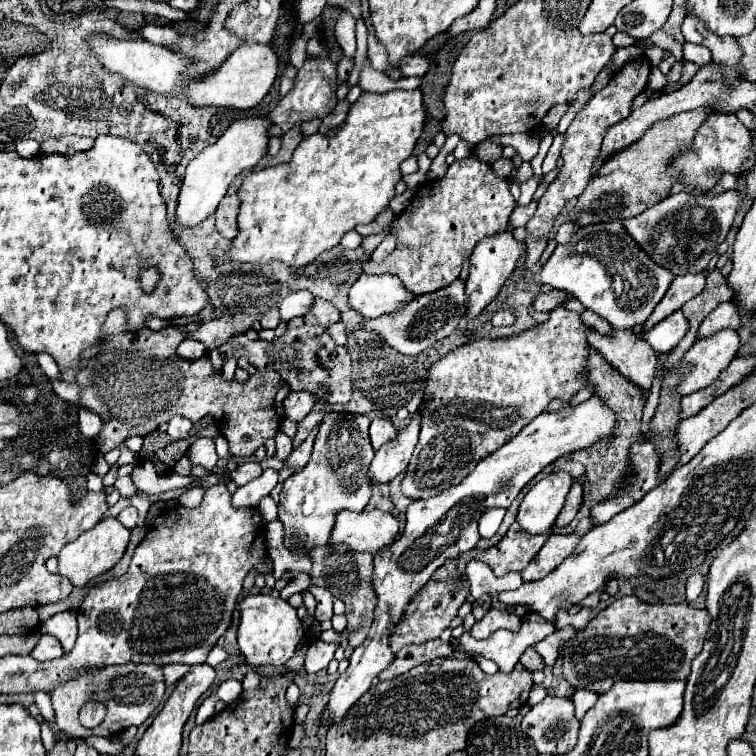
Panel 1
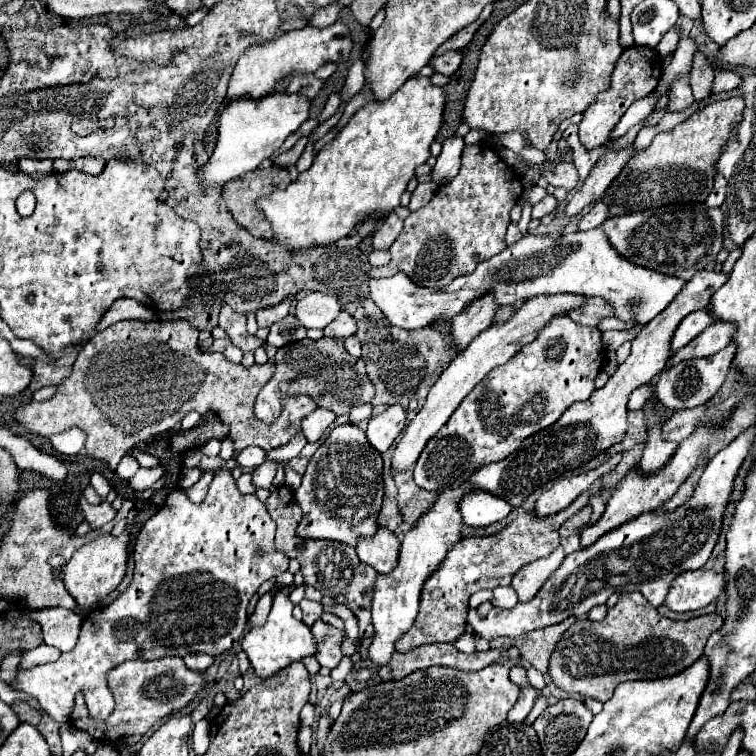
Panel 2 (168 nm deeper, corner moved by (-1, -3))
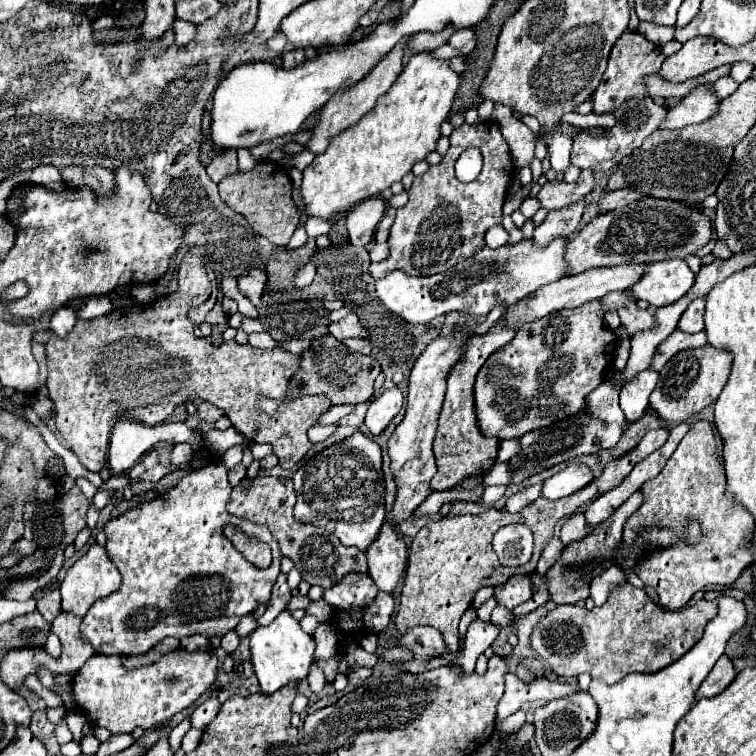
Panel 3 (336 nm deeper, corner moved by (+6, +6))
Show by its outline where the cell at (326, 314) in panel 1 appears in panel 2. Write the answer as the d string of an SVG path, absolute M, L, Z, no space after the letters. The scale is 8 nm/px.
M341 311L339 319L335 319L331 325L327 325L323 331L325 331L325 337L347 339L357 333L357 325L355 325L355 319L347 311Z

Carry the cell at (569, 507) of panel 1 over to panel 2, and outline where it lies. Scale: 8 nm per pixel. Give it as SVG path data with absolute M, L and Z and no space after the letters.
M591 505L583 507L579 513L575 513L571 519L567 519L567 521L561 525L561 529L559 529L561 537L571 537L571 535L579 533L579 531L589 523L589 519L591 519Z

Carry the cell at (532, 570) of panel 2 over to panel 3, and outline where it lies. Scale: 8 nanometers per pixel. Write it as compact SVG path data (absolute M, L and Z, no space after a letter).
M514 574L514 578L508 578L508 582L494 588L494 598L508 610L526 602L530 594L532 594L532 574L522 574L522 576Z

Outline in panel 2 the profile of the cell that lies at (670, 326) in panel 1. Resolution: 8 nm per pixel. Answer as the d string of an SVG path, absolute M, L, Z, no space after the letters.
M695 311L695 313L689 313L683 323L677 327L675 335L673 335L673 341L671 341L671 351L677 351L681 347L685 347L691 339L695 339L699 333L703 333L709 325L713 323L709 311Z

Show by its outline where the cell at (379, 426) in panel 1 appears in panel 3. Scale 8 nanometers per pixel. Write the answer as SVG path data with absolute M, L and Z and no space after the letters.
M398 386L386 390L380 398L376 398L370 404L370 408L366 412L366 420L364 420L370 434L378 436L394 420L394 416L400 412L402 404L404 404L404 398L402 398L402 392Z

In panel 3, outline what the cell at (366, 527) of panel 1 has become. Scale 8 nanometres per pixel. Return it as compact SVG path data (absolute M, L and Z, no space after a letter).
M386 522L364 554L368 560L368 574L376 582L378 590L392 594L406 566L404 538Z

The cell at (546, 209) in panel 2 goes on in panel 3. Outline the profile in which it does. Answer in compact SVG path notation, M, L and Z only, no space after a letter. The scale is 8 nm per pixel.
M584 170L580 180L576 184L566 184L566 182L546 182L540 192L538 192L538 202L546 210L562 208L570 202L576 202L578 198L584 198L590 190L594 188L594 178L592 170Z

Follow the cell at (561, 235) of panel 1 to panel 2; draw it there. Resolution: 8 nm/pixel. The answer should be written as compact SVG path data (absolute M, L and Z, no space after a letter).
M599 201L599 203L593 205L593 209L591 209L587 215L581 217L581 221L579 221L579 229L581 229L581 231L595 229L595 227L599 227L607 217L609 217L609 205L603 203L603 201Z

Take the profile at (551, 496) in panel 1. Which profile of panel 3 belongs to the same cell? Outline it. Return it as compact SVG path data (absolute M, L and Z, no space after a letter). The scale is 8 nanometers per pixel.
M572 464L566 466L562 472L554 474L552 478L548 478L542 486L542 496L548 500L558 500L564 496L574 494L576 490L580 490L582 486L586 486L592 480L592 470L584 464Z

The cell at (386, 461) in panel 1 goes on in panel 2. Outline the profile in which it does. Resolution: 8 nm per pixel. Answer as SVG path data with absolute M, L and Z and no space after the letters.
M577 293L535 295L535 297L527 299L507 321L493 323L489 329L485 329L483 333L479 333L469 343L469 347L463 353L459 353L457 359L453 359L449 363L449 367L445 369L445 373L429 389L429 395L425 399L425 405L415 415L415 419L405 427L405 431L401 435L401 441L395 447L395 453L393 453L393 469L399 469L399 471L413 469L413 465L417 463L421 451L425 449L425 443L449 421L451 413L461 405L461 401L469 395L469 391L493 367L507 363L525 343L531 343L537 337L537 331L541 331L541 327L545 327L545 323L549 323L549 319L553 319L553 315L567 315L569 311L573 311L575 307L579 307L583 301L587 301L587 297L585 295L577 295Z

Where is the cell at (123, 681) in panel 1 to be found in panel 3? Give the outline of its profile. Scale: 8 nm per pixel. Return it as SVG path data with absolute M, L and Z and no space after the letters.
M172 650L166 652L158 658L158 662L150 664L150 666L142 666L136 670L128 670L122 664L122 656L102 656L102 654L94 654L92 658L86 660L86 664L74 674L72 678L72 692L74 692L74 700L76 700L76 708L84 712L88 722L98 722L98 728L108 728L112 734L124 734L124 732L132 732L134 728L152 728L158 722L166 722L168 718L172 718L176 712L184 710L186 706L190 706L196 698L200 698L200 694L204 694L216 680L216 668L218 668L218 660L214 652L202 652L202 654L192 654L188 650Z

